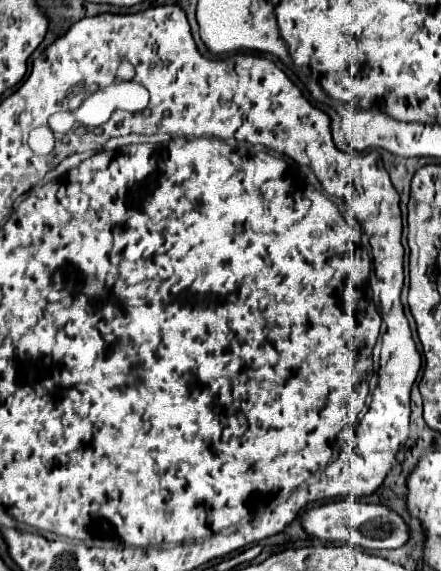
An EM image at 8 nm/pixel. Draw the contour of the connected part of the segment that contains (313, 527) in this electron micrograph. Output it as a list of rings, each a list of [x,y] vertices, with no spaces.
[[[345,497],[337,503],[325,503],[303,515],[303,527],[309,535],[323,541],[351,543],[363,549],[397,549],[409,541],[409,527],[405,519],[387,505],[361,503],[355,497]]]

